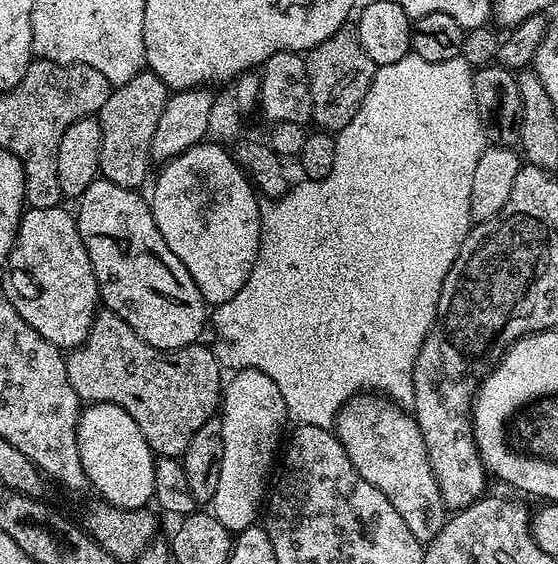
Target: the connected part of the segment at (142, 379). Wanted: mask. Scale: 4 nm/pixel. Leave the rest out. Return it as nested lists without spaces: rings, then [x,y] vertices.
[[[106,307],[98,310],[89,335],[66,354],[65,360],[67,378],[73,391],[77,391],[80,402],[113,403],[129,411],[129,415],[133,415],[133,423],[141,427],[141,435],[145,435],[152,453],[159,457],[182,458],[185,447],[189,447],[189,439],[193,439],[193,434],[209,418],[216,416],[221,405],[221,366],[214,348],[207,346],[206,349],[203,343],[196,343],[180,349],[158,349],[145,343],[145,339],[141,339],[125,319]]]

